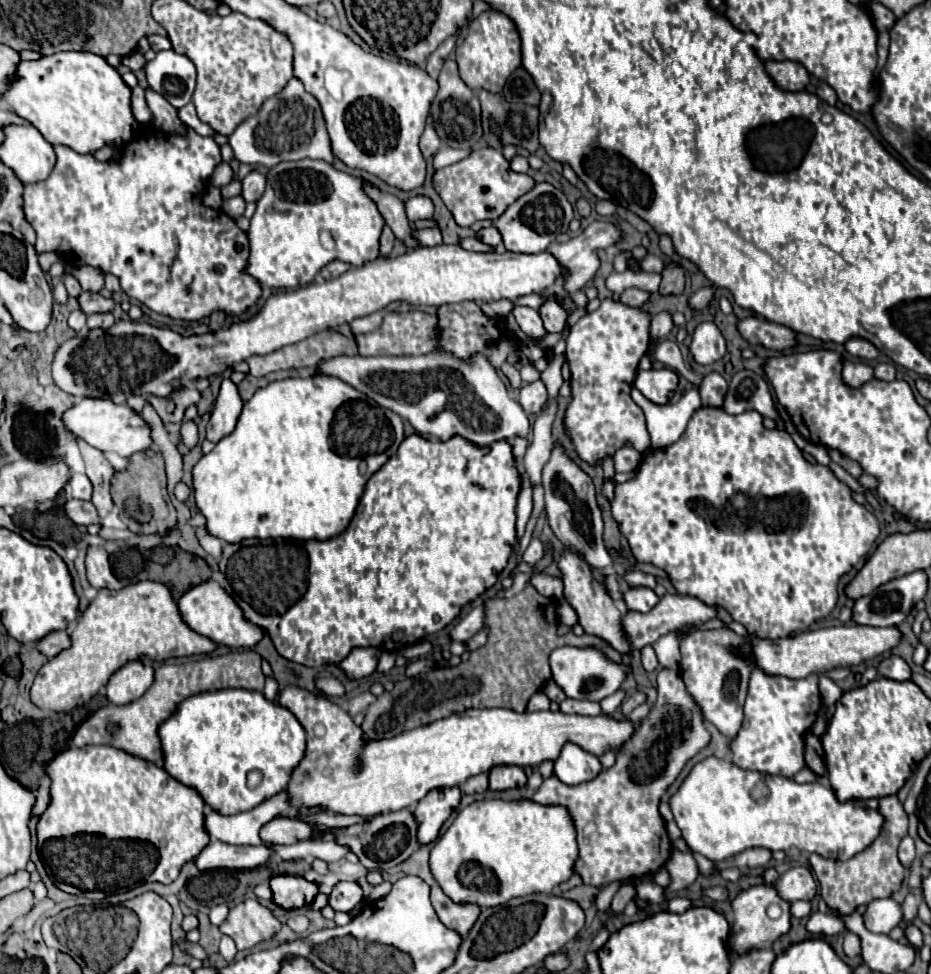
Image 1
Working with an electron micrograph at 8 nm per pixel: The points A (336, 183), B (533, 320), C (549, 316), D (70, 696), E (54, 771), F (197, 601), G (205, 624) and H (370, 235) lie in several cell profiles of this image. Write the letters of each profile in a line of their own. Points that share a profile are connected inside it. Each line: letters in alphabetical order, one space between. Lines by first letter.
A H
B
C
D
E
F G

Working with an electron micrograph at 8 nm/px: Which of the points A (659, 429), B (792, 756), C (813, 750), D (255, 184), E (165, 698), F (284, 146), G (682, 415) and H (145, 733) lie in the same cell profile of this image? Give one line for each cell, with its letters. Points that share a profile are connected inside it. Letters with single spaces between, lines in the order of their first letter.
A G
B
C
D
E H
F

